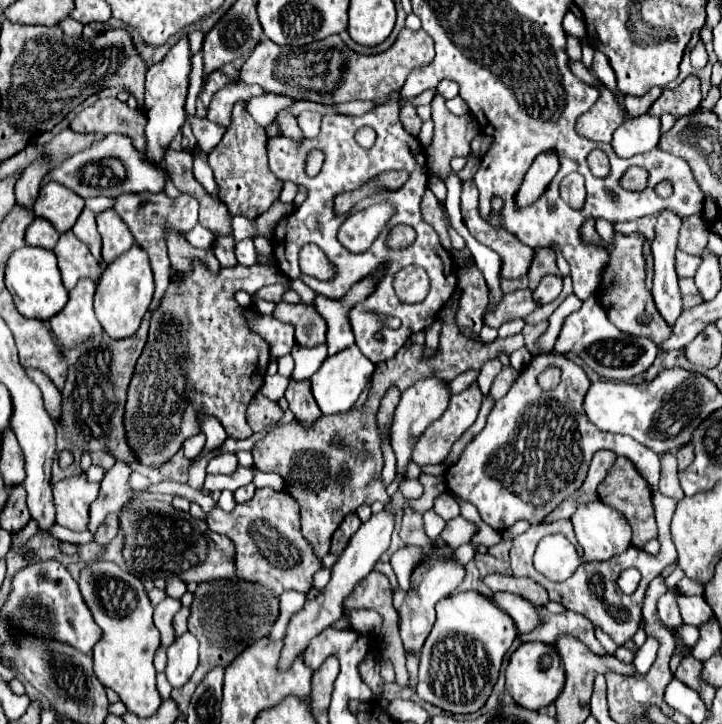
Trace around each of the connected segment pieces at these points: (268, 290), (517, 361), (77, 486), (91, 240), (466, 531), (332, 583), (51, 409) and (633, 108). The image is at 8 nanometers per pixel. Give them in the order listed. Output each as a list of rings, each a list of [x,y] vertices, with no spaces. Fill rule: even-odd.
[[[273,284],[273,286],[265,286],[261,290],[257,290],[253,296],[261,298],[261,300],[271,300],[271,302],[281,302],[281,294],[285,292],[287,286],[283,284]]]
[[[521,348],[521,350],[517,350],[517,352],[511,354],[511,366],[515,370],[523,370],[529,364],[529,360],[531,360],[531,354],[529,354],[527,348]]]
[[[85,472],[55,482],[53,496],[55,496],[57,524],[73,532],[87,530],[89,508],[97,500],[99,488],[101,484],[89,482]]]
[[[85,208],[71,230],[79,240],[83,240],[89,246],[91,254],[97,256],[97,260],[101,262],[101,236],[95,226],[95,214],[89,208]]]
[[[457,516],[445,524],[443,532],[439,534],[439,540],[443,540],[445,546],[457,550],[461,544],[467,544],[475,532],[477,532],[475,524],[467,522],[463,516]]]
[[[381,512],[381,514],[373,514],[351,536],[347,548],[343,550],[343,554],[337,556],[337,562],[331,568],[331,580],[329,580],[329,584],[313,600],[307,600],[305,606],[291,618],[291,622],[287,626],[285,640],[283,640],[285,644],[283,644],[283,650],[281,650],[279,668],[287,668],[297,658],[297,654],[301,654],[307,648],[307,644],[311,642],[311,638],[315,638],[317,634],[321,634],[321,630],[325,630],[327,626],[335,624],[343,616],[343,600],[349,596],[349,592],[353,592],[353,588],[357,586],[357,582],[361,578],[365,578],[373,570],[373,566],[377,564],[379,556],[389,548],[391,532],[393,532],[393,516],[389,512]]]
[[[26,369],[26,373],[28,375],[28,371],[30,370],[31,380],[39,386],[39,390],[43,392],[43,400],[45,400],[45,408],[47,408],[47,412],[51,414],[51,416],[59,416],[59,406],[61,406],[61,394],[59,394],[59,390],[57,390],[57,386],[47,378],[43,372],[36,369]]]
[[[651,88],[645,96],[639,96],[639,98],[635,98],[635,96],[625,96],[625,108],[627,108],[629,116],[635,118],[635,116],[647,114],[649,108],[651,108],[651,104],[661,96],[661,92],[663,92],[661,88]]]

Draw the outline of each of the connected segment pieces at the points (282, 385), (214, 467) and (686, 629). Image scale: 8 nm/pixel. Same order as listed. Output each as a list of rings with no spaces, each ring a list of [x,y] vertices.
[[[279,374],[265,376],[265,382],[261,386],[261,394],[265,394],[267,398],[271,398],[271,400],[277,402],[279,398],[283,398],[285,390],[287,390],[287,378],[283,378]]]
[[[223,452],[219,456],[213,456],[207,464],[209,474],[231,474],[237,468],[237,458],[233,452]]]
[[[681,624],[681,626],[673,628],[671,632],[673,632],[673,634],[677,634],[677,636],[683,640],[683,644],[687,644],[687,646],[693,646],[693,644],[697,642],[697,628],[693,628],[693,626]]]

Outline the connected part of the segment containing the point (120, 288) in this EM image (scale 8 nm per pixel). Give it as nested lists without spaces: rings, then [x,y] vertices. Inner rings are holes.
[[[133,246],[129,252],[125,252],[121,258],[117,258],[105,268],[95,290],[95,316],[113,340],[129,338],[139,330],[141,320],[151,304],[151,298],[153,272],[149,266],[149,258],[145,256],[145,250]]]

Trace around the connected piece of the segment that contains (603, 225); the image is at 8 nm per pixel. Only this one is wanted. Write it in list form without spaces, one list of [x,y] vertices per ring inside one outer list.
[[[599,220],[599,222],[597,222],[597,234],[601,236],[603,242],[611,244],[611,240],[615,238],[615,228],[613,228],[613,224],[609,224],[607,220]]]

